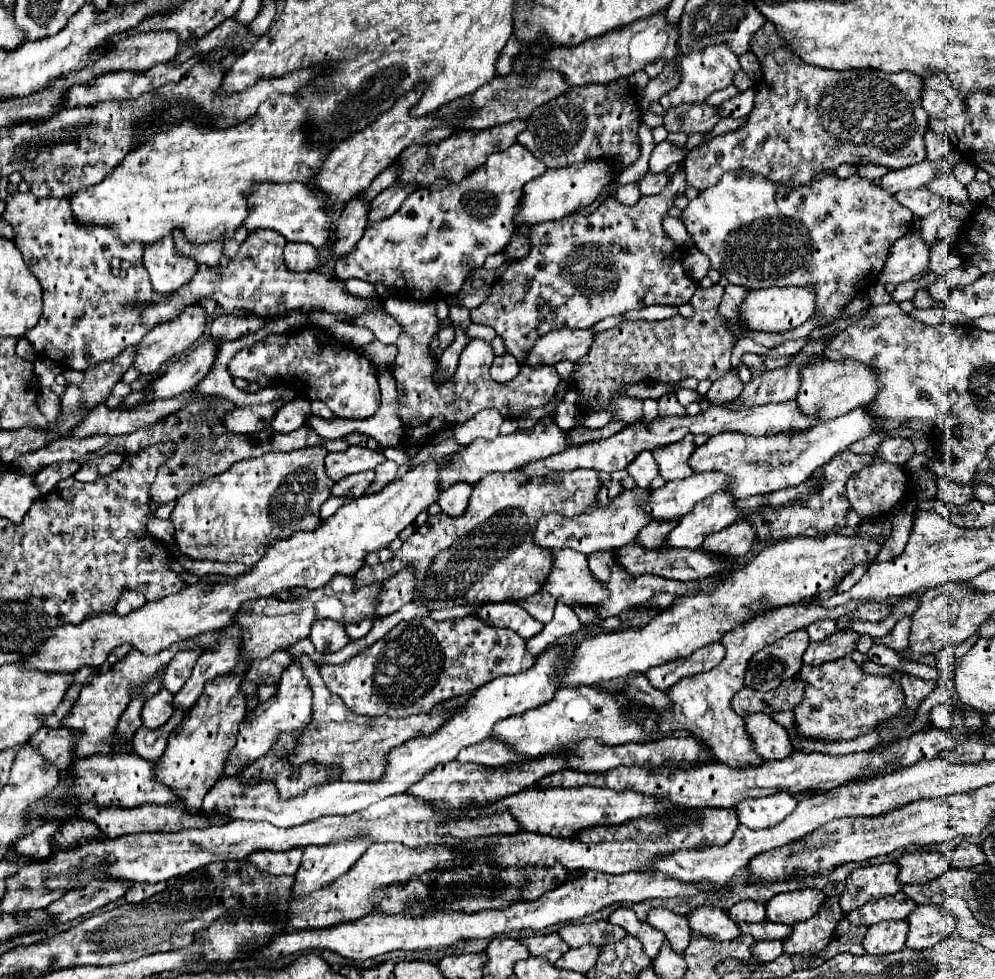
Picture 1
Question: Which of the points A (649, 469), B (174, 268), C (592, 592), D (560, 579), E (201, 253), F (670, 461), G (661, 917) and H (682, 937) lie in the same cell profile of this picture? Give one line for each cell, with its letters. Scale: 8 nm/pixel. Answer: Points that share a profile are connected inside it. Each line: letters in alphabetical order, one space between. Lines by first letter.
A
B
C D
E
F
G H

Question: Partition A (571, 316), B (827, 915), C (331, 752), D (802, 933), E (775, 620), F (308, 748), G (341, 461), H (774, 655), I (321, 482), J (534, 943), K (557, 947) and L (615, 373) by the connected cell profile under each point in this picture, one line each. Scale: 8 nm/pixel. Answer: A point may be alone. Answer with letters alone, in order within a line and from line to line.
A
B D
C F
E
G
H
I
J K
L

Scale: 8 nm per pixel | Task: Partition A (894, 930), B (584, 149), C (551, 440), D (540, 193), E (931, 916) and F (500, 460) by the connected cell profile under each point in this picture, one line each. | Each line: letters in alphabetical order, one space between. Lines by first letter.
A
B
C F
D
E

